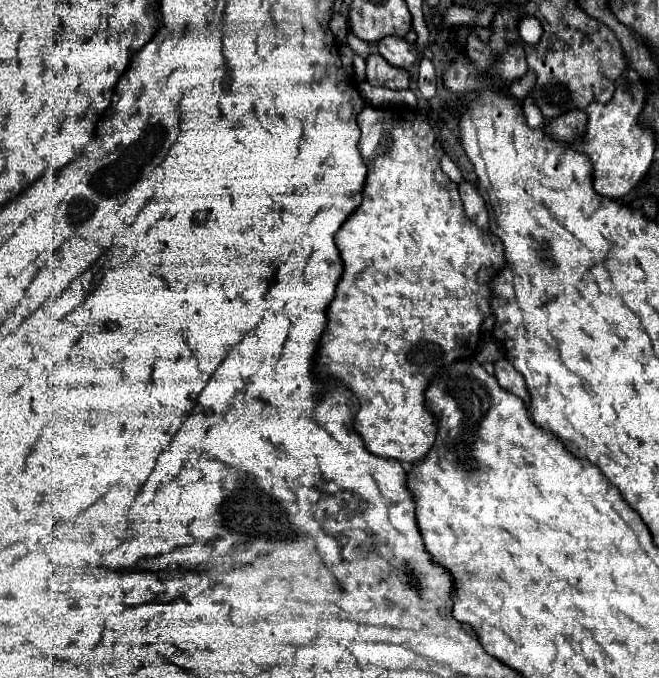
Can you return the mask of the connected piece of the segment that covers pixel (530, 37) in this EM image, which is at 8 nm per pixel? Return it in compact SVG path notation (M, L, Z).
M525 17L519 21L519 35L525 43L531 43L535 45L541 37L543 29L541 29L541 23L535 19L535 17Z

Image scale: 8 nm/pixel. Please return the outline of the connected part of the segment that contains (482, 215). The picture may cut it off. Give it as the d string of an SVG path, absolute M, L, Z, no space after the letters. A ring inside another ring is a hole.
M461 181L459 191L461 191L459 195L461 195L461 201L463 201L465 213L473 219L473 223L479 229L489 231L489 211L487 211L487 205L485 205L485 199L479 195L477 187L469 181Z

